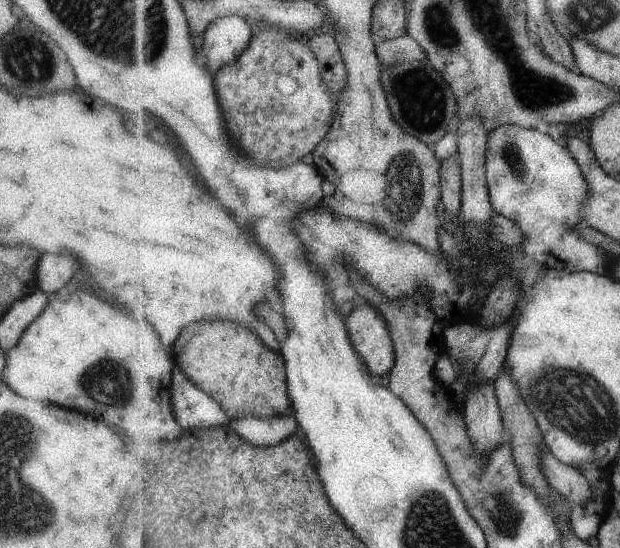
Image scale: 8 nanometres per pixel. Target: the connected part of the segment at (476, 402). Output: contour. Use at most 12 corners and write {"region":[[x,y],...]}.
{"region":[[496,383],[471,385],[463,410],[485,455],[507,441]]}

